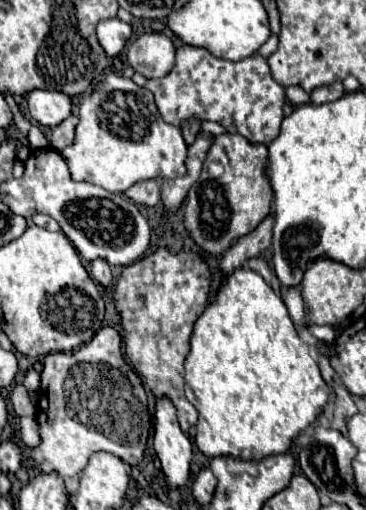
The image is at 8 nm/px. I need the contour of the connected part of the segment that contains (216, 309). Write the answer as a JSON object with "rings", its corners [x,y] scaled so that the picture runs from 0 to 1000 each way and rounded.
{"rings":[[[658,527],[626,543],[626,555],[615,555],[615,563],[604,563],[604,571],[593,575],[593,586],[555,610],[555,618],[533,633],[533,649],[527,649],[527,665],[522,665],[522,688],[516,688],[511,708],[505,708],[505,775],[511,775],[516,790],[527,790],[527,798],[544,806],[533,869],[538,869],[549,888],[560,888],[566,896],[637,892],[648,900],[680,900],[680,896],[686,900],[719,900],[724,892],[779,888],[795,880],[801,861],[817,857],[828,845],[839,845],[850,837],[850,829],[866,822],[866,814],[883,806],[883,798],[893,794],[893,786],[904,778],[904,759],[883,747],[872,720],[866,720],[866,708],[850,696],[844,676],[833,676],[817,665],[773,586],[751,578],[751,571],[730,559],[730,551],[708,535],[697,535],[686,527]]]}

